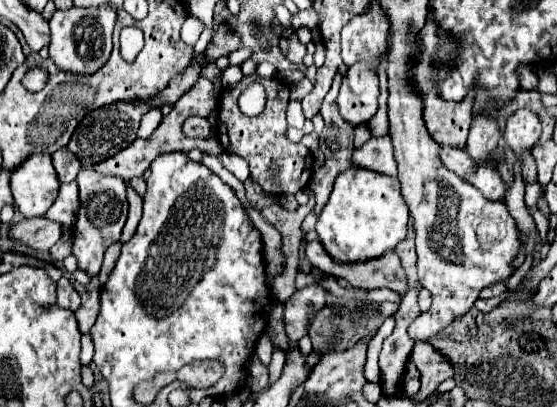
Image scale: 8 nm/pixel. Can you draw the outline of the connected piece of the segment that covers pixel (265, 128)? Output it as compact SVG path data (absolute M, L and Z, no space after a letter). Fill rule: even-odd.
M257 74L253 76L245 76L235 88L225 90L221 94L221 102L219 102L219 142L223 144L223 148L227 148L227 152L241 156L243 160L247 160L249 168L251 168L251 178L261 184L265 188L265 192L275 194L275 196L285 196L285 194L295 194L301 188L307 186L309 178L311 178L311 168L305 164L307 162L307 154L309 150L301 144L293 144L285 138L285 128L287 128L287 120L285 120L285 110L287 110L287 102L289 102L289 86L277 80L265 80L259 78ZM253 82L261 82L265 84L265 92L267 92L267 106L259 116L245 116L239 106L237 100L241 96L241 92L245 90L245 86L253 84ZM275 162L279 164L281 172L277 178L271 178L267 168L269 164Z

